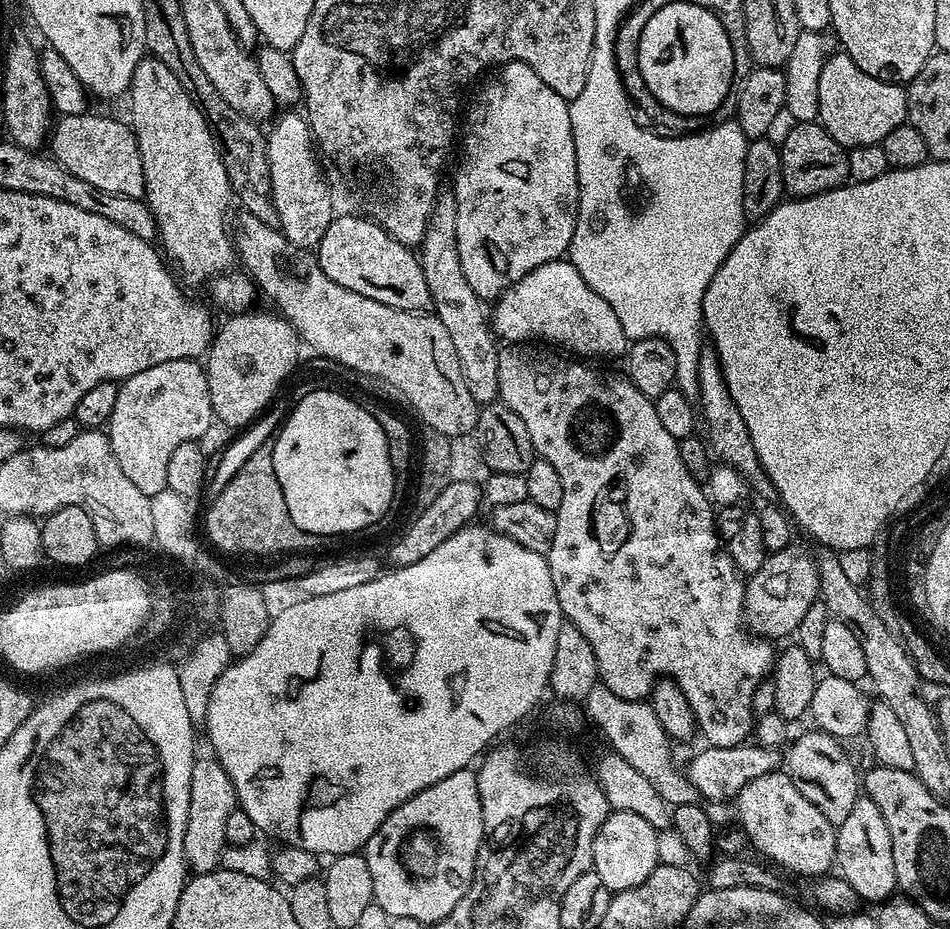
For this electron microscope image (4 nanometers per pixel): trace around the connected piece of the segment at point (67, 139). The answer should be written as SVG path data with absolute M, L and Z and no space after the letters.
M60 116L50 132L51 155L57 164L63 166L70 174L90 182L98 190L106 190L110 194L122 194L130 198L141 198L144 195L144 175L142 174L142 158L136 145L136 136L131 127L120 120L111 120L108 116Z

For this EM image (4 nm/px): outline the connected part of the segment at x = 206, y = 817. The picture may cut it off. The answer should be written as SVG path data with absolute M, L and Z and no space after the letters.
M197 758L190 774L190 810L184 839L184 862L193 873L214 872L220 868L220 855L226 847L226 817L237 807L230 774L226 774L220 761Z

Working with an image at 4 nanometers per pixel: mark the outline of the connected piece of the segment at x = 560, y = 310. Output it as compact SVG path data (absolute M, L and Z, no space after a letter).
M571 260L546 262L508 287L512 288L501 294L496 309L493 307L490 312L493 333L501 341L543 342L557 349L569 348L569 353L580 358L625 355L630 341L622 330L622 322L618 322L618 314L610 310L606 298L586 286L586 278L578 274Z

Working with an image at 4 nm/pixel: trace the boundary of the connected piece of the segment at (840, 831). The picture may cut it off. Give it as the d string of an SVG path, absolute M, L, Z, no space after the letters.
M861 798L854 802L854 810L836 828L836 863L839 875L844 877L861 898L861 901L883 902L897 891L894 874L894 850L890 846L890 830L886 830L886 818L874 802Z

